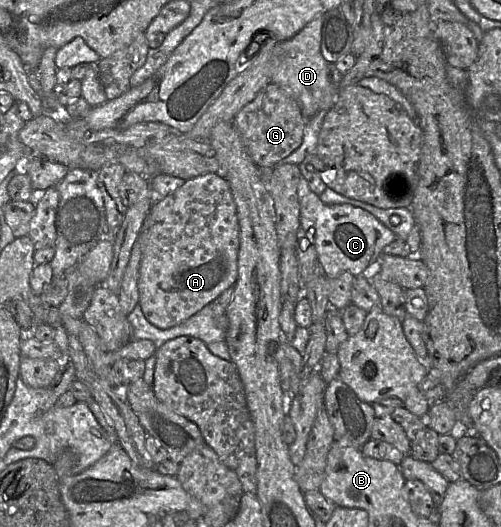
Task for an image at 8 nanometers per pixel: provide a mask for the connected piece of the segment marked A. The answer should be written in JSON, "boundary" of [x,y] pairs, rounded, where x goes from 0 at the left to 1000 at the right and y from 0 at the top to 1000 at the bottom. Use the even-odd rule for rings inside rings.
{"boundary":[[[413,328],[369,343],[349,364],[307,385],[295,410],[299,416],[297,429],[291,436],[281,435],[279,450],[275,450],[283,472],[277,526],[277,579],[283,584],[287,600],[299,613],[319,624],[335,624],[373,607],[431,567],[451,548],[469,541],[475,528],[475,478],[479,467],[479,433],[473,395],[455,343],[435,328]]]}

